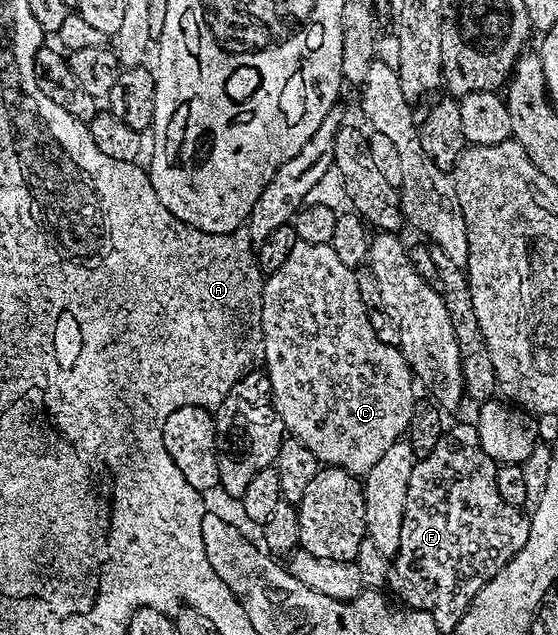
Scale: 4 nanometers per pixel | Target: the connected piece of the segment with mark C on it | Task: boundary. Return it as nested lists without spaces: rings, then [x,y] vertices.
[[[298,242],[296,248],[280,264],[280,268],[275,274],[269,275],[262,283],[262,349],[261,357],[266,357],[266,366],[264,373],[270,377],[270,392],[274,404],[274,411],[280,416],[280,420],[286,426],[286,434],[300,440],[306,448],[311,449],[312,456],[316,456],[319,463],[326,466],[339,466],[341,470],[346,470],[355,476],[364,476],[407,433],[409,421],[412,420],[413,406],[416,399],[414,386],[416,379],[406,362],[406,357],[402,355],[401,349],[396,346],[384,344],[376,336],[372,324],[366,315],[366,305],[360,300],[360,288],[356,284],[354,270],[345,266],[336,256],[334,249],[328,244],[308,244],[307,242]]]

